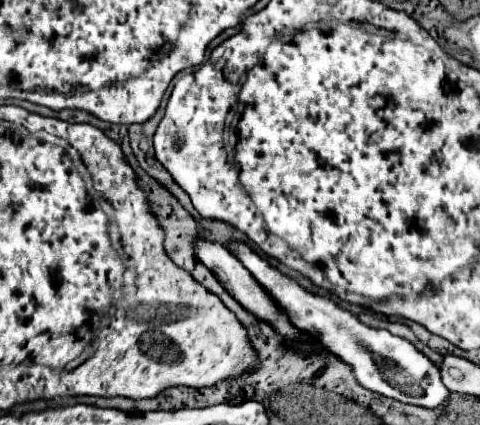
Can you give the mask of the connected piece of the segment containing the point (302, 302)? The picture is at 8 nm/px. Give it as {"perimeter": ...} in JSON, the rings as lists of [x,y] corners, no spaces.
{"perimeter":[[[230,240],[228,250],[234,252],[234,256],[244,264],[244,268],[252,274],[252,278],[268,292],[268,296],[276,302],[276,306],[286,312],[290,324],[294,324],[302,332],[308,332],[324,348],[328,348],[332,354],[350,364],[356,380],[364,388],[382,394],[386,398],[418,404],[424,408],[438,408],[446,402],[450,392],[446,390],[446,386],[438,376],[438,366],[430,362],[422,352],[418,352],[414,344],[410,344],[400,336],[390,334],[388,330],[378,330],[362,324],[352,312],[340,308],[332,298],[308,292],[296,280],[288,278],[286,274],[270,266],[266,258],[256,254],[248,244]]]}

